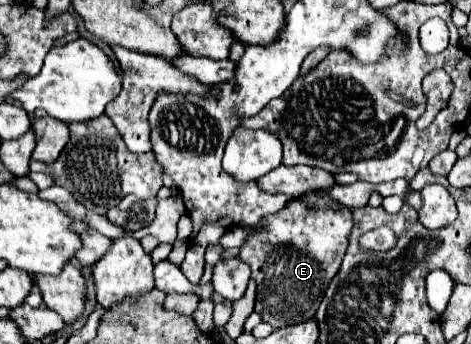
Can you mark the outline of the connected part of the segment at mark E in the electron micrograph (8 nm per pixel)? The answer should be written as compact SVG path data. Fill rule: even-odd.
M312 192L306 198L294 198L280 212L264 216L254 226L244 226L254 232L240 246L238 258L250 266L252 278L258 282L256 312L264 322L272 324L272 328L284 328L314 318L346 254L348 234L354 226L352 212L330 196L328 204L318 196L320 194Z

